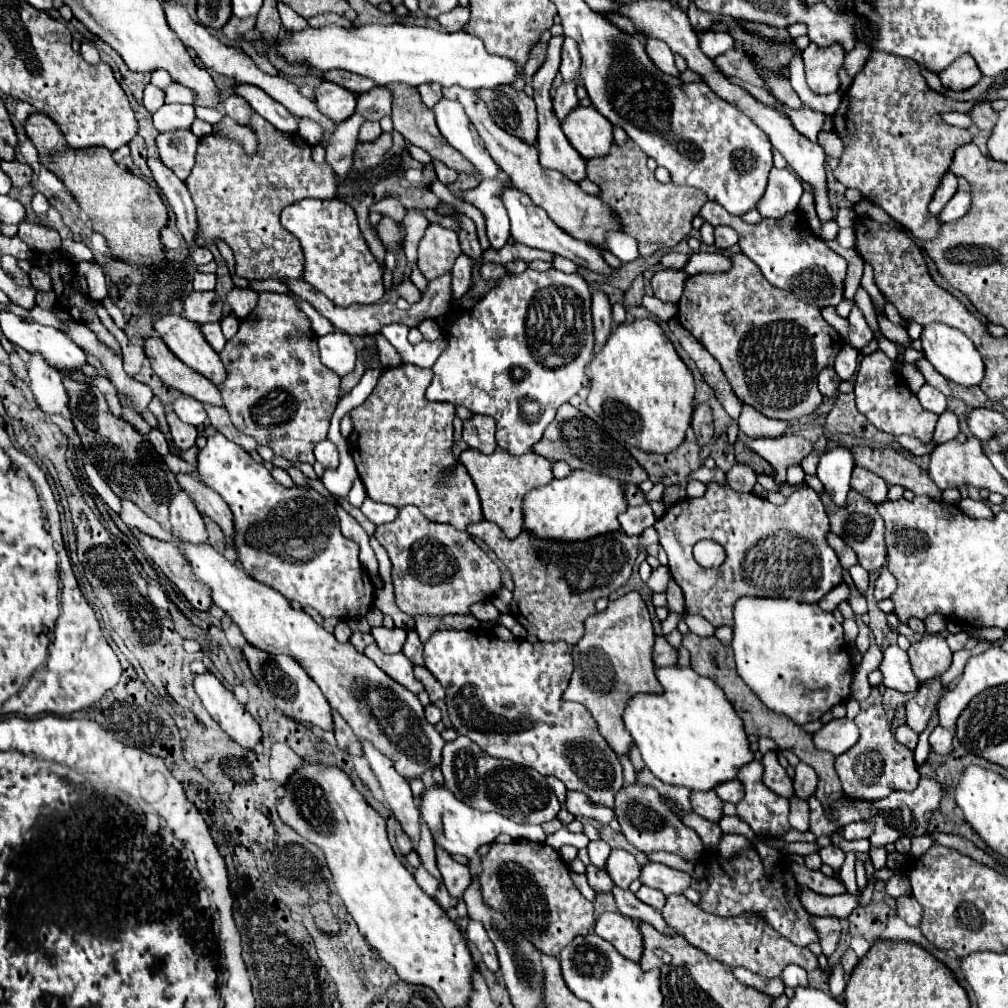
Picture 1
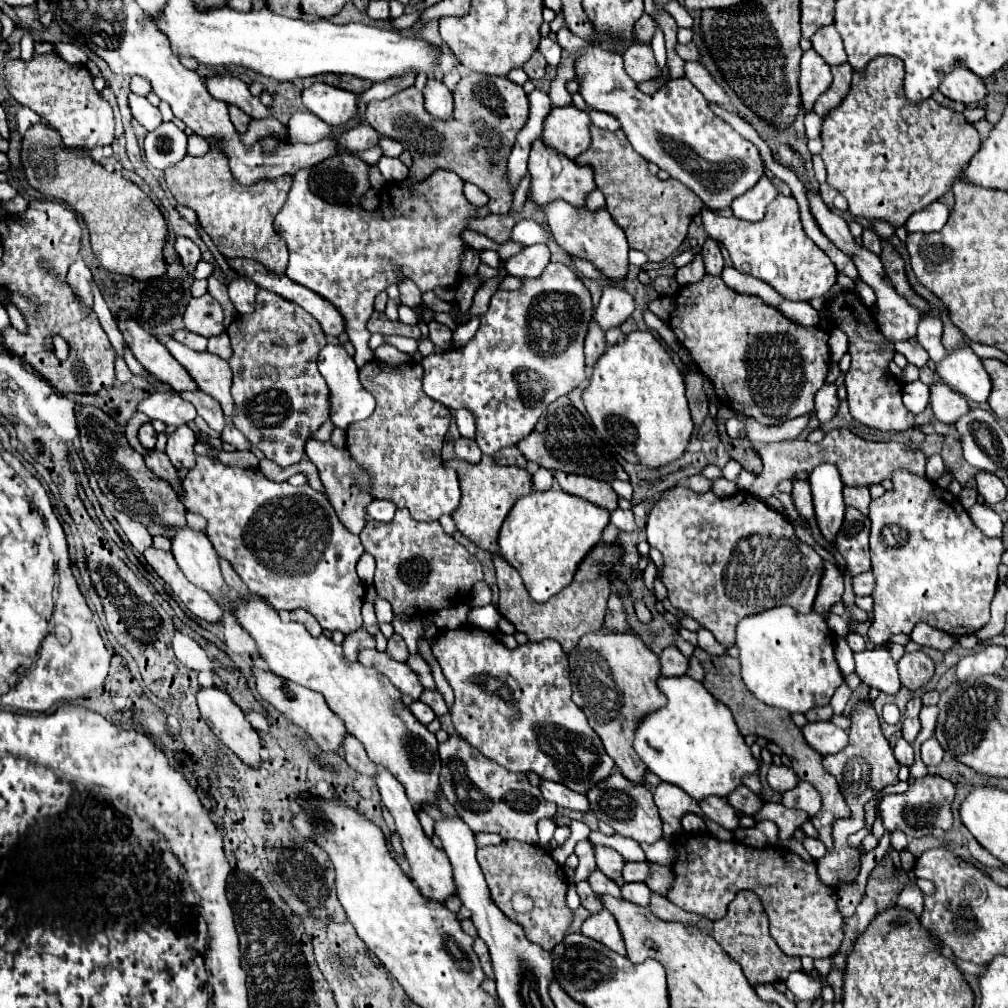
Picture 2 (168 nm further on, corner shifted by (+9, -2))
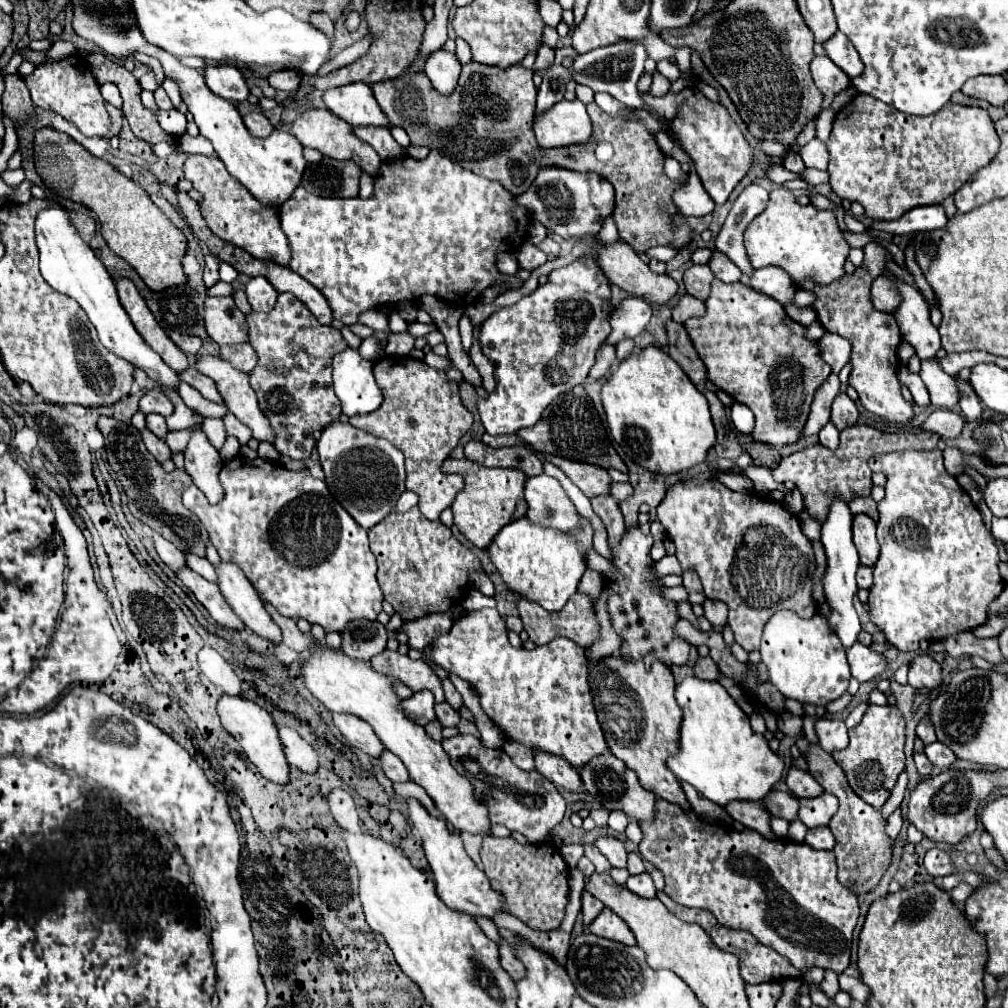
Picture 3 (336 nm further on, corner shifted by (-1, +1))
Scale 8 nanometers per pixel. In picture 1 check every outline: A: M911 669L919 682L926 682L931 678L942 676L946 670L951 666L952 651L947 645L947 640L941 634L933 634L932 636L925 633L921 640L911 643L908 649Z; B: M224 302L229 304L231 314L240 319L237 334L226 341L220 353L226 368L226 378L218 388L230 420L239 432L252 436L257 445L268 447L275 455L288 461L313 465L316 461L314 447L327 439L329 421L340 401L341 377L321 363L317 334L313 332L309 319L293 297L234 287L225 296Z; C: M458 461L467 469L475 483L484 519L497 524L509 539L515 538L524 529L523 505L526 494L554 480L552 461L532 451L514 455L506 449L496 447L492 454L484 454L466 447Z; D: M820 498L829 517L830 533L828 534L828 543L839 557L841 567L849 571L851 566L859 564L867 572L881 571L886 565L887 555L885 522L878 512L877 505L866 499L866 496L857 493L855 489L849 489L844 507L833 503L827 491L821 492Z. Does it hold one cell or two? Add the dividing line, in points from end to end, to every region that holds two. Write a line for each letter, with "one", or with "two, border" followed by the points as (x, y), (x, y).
A: one
B: two, border (258, 292), (254, 307), (240, 319)
C: one
D: two, border (830, 533), (834, 533), (854, 551), (858, 563)

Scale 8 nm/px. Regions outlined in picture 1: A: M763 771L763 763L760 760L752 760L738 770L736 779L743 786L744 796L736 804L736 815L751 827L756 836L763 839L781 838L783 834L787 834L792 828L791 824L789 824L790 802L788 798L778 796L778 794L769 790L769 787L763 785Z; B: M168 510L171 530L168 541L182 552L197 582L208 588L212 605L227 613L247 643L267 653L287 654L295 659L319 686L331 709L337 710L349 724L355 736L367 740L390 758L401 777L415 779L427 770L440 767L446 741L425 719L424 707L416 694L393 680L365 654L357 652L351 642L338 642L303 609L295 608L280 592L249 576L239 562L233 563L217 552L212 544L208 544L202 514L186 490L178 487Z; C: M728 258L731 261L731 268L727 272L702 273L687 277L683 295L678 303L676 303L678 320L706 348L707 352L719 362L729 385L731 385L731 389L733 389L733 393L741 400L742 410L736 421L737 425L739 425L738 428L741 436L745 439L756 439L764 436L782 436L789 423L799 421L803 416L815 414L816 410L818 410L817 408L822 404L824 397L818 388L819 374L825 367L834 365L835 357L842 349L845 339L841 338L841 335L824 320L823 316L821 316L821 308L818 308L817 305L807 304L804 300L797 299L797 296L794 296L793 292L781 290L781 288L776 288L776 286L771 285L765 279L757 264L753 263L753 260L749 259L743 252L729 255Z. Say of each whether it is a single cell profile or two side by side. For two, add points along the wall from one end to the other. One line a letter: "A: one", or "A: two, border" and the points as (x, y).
A: one
B: two, border (171, 534), (190, 542), (207, 542)
C: two, border (742, 404), (747, 403), (767, 417), (784, 420), (788, 424)

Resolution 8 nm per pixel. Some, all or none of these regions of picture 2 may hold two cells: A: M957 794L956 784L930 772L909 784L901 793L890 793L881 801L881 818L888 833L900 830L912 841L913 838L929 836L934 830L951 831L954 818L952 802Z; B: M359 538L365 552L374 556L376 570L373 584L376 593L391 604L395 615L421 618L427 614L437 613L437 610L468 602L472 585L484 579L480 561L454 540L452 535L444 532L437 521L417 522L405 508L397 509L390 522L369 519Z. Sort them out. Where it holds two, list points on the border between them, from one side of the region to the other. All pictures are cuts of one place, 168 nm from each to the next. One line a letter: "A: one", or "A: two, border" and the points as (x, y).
A: one
B: one

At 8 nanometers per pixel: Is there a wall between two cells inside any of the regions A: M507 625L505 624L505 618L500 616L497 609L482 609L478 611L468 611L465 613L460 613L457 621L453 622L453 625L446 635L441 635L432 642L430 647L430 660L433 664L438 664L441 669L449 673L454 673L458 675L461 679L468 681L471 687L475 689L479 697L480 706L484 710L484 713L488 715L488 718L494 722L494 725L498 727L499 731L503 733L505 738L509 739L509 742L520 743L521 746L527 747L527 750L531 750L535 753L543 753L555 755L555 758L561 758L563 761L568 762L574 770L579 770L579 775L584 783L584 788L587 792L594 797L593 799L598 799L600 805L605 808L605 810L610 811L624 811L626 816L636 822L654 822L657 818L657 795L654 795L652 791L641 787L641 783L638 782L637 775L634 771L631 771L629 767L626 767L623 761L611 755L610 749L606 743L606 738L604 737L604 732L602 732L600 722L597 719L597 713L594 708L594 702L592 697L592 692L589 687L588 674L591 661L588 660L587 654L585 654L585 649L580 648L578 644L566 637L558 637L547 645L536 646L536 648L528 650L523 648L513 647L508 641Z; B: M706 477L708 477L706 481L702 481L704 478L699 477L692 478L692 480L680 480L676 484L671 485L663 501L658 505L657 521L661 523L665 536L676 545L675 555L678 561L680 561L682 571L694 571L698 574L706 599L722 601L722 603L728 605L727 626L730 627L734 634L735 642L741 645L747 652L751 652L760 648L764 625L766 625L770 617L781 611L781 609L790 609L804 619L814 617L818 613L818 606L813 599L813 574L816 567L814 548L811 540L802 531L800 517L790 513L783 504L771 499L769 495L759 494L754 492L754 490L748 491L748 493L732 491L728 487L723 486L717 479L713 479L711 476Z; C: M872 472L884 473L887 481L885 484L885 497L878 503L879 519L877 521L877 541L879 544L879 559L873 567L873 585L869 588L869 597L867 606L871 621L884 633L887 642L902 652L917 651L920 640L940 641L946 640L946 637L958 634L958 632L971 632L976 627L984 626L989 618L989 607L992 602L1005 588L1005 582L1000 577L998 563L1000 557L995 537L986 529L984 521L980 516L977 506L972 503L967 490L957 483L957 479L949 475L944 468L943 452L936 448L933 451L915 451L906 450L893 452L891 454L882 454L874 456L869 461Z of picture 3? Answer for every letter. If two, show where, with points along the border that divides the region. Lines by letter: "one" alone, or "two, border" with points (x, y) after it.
A: two, border (609, 753), (592, 757), (580, 770)
B: one
C: one

